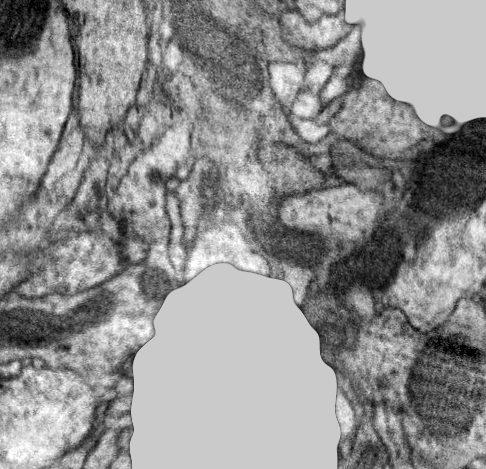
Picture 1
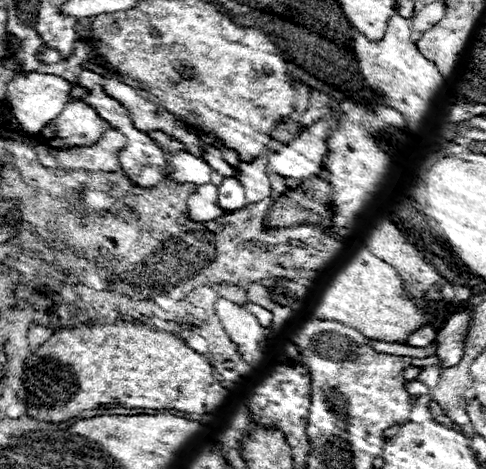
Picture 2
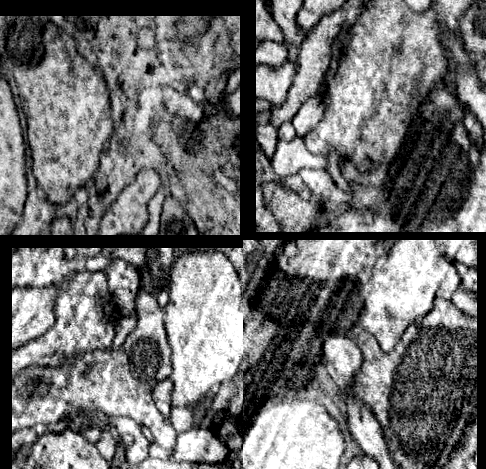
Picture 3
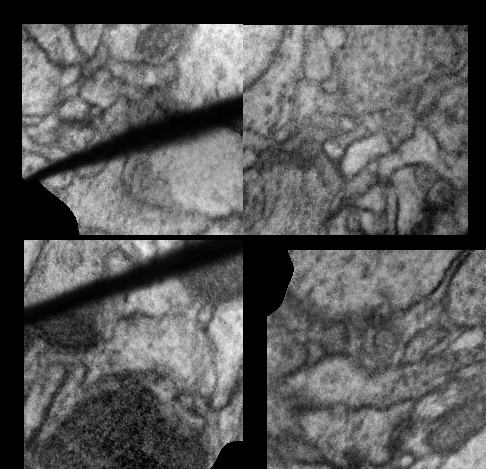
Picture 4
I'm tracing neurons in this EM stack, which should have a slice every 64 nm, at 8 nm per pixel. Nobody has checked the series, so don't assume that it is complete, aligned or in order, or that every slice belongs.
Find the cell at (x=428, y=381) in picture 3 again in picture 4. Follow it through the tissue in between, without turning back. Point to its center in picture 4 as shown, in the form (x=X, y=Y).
(x=126, y=461)

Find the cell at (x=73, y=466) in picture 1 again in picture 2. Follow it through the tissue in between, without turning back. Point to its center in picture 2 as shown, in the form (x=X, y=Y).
(x=483, y=449)

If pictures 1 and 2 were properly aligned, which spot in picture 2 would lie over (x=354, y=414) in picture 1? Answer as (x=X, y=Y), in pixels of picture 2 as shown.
(x=479, y=162)

